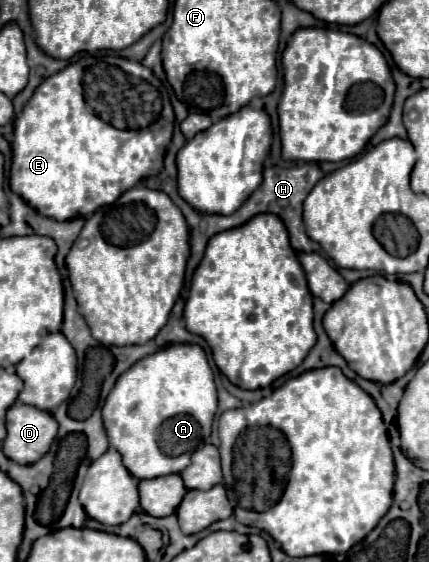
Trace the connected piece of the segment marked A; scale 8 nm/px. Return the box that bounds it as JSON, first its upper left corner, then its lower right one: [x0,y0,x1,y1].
[102,345,218,479]

